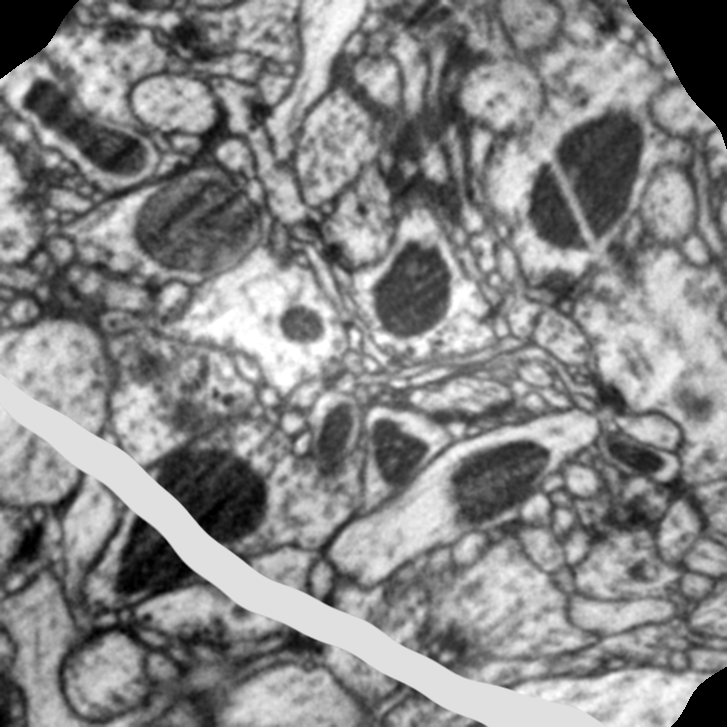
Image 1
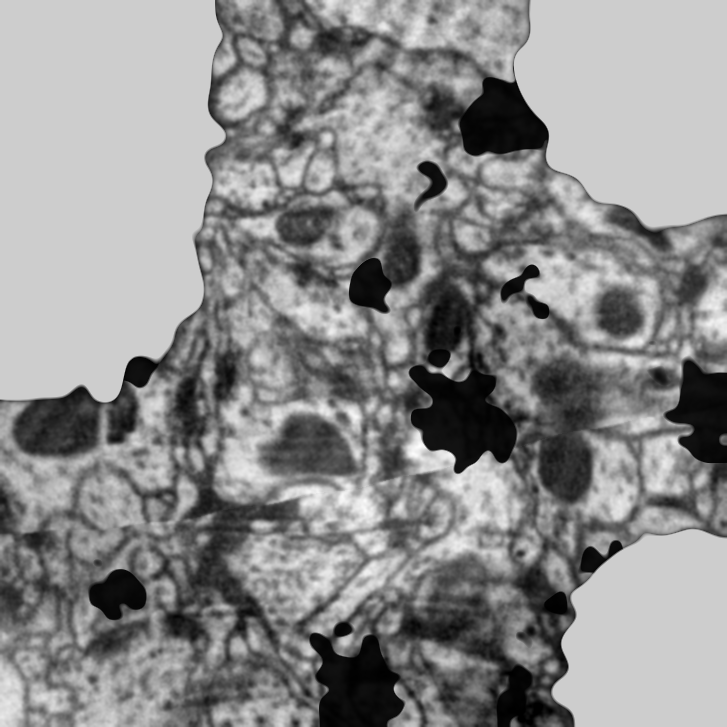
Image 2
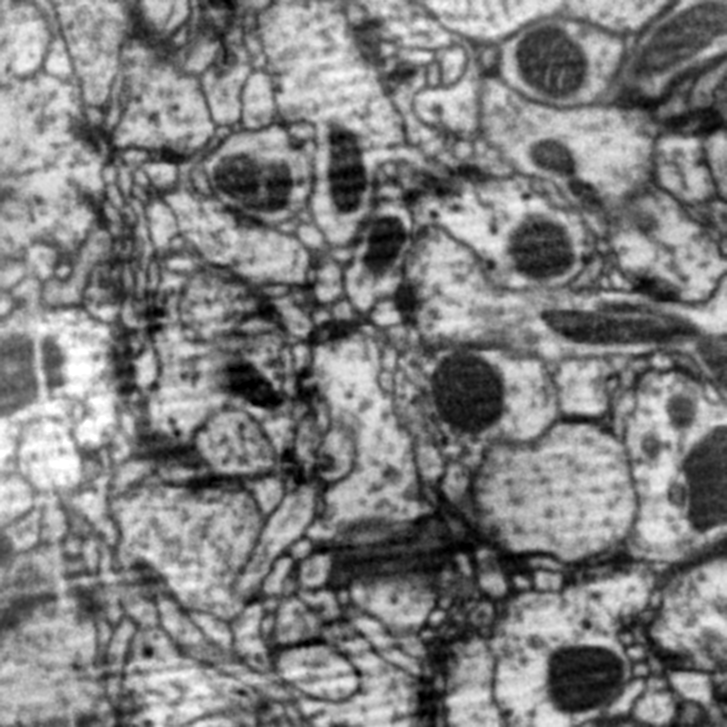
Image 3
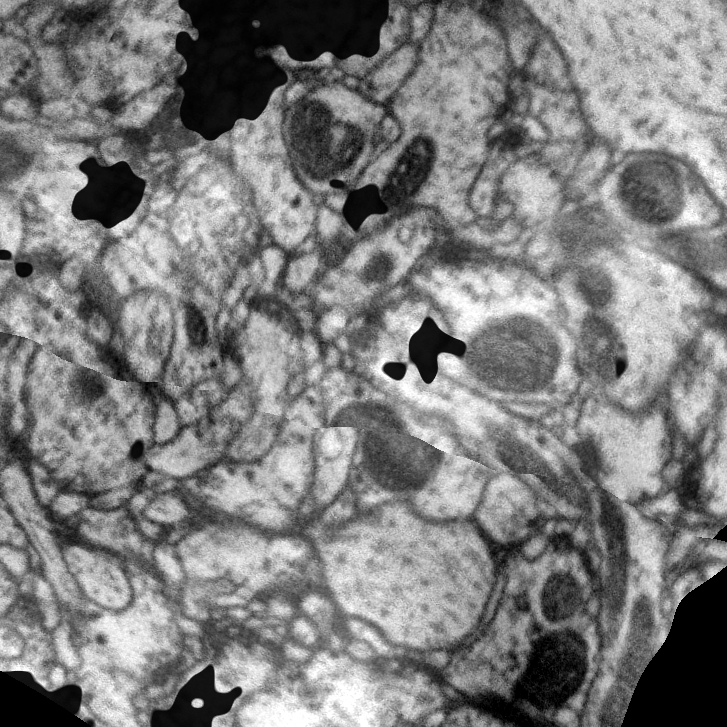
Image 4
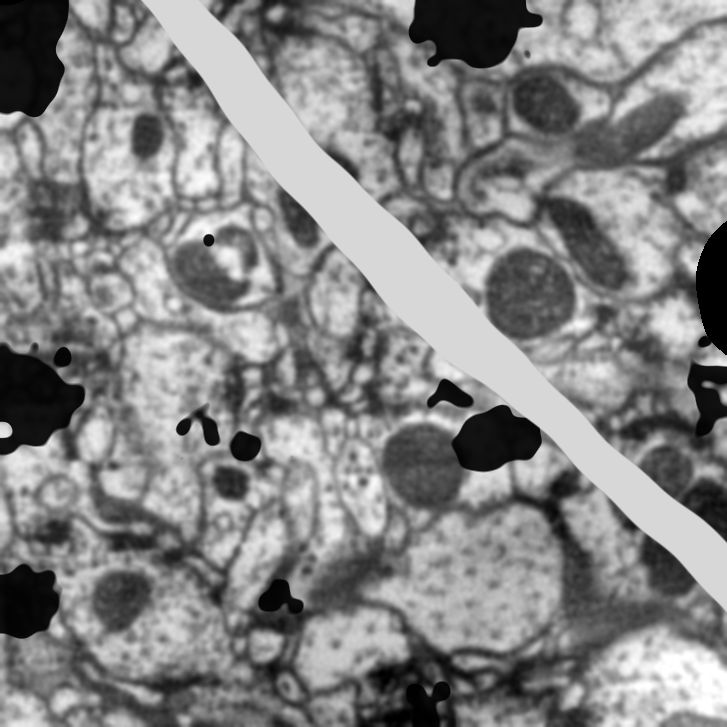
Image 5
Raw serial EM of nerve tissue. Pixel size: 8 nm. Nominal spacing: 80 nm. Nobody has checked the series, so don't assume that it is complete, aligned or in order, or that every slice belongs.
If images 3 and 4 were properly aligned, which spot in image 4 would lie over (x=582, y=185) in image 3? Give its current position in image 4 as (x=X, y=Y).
(x=596, y=322)

